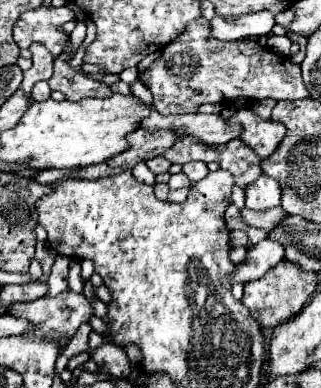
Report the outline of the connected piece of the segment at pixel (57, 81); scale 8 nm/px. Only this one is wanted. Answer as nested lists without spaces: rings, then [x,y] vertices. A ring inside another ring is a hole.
[[[64,51],[58,59],[54,59],[54,75],[52,75],[52,79],[48,79],[50,89],[64,93],[68,101],[112,95],[108,85],[74,71],[70,67],[70,63],[66,63],[66,57],[68,57],[68,51]]]

